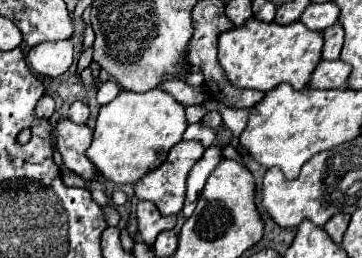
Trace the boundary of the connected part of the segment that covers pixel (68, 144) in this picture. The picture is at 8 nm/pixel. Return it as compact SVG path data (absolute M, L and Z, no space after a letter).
M68 116L58 118L54 126L56 148L62 154L64 166L84 180L90 180L98 174L94 164L86 158L86 150L92 142L92 130L86 124L74 124Z

